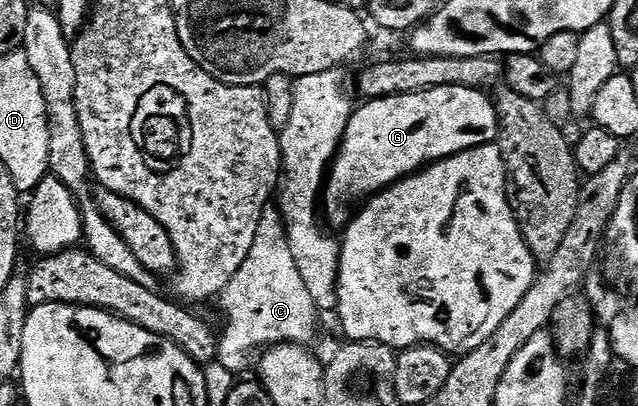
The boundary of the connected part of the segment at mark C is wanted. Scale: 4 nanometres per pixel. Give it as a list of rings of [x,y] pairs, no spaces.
[[[270,204],[262,212],[253,247],[246,253],[245,262],[232,271],[219,297],[228,325],[220,335],[216,359],[236,376],[242,375],[250,362],[252,365],[249,356],[257,349],[281,343],[312,343],[320,318],[293,259],[288,232],[276,205]]]

